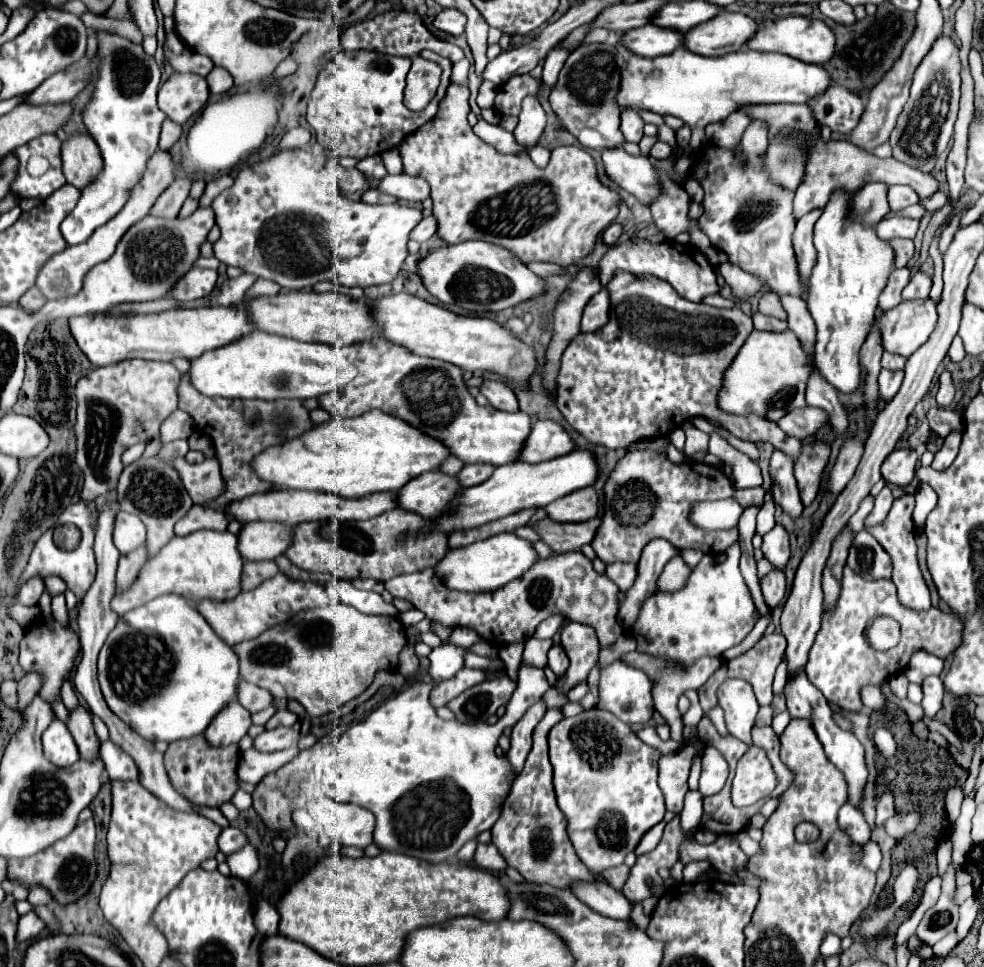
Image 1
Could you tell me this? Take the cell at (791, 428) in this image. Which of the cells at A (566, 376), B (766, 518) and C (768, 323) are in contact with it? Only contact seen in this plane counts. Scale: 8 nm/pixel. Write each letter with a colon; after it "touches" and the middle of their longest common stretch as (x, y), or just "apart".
A: touches (787, 434)
B: apart
C: apart

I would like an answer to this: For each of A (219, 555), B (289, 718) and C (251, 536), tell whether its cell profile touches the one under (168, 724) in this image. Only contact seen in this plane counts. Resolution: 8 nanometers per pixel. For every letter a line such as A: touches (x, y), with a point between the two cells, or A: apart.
A: touches (159, 596)
B: apart
C: apart

